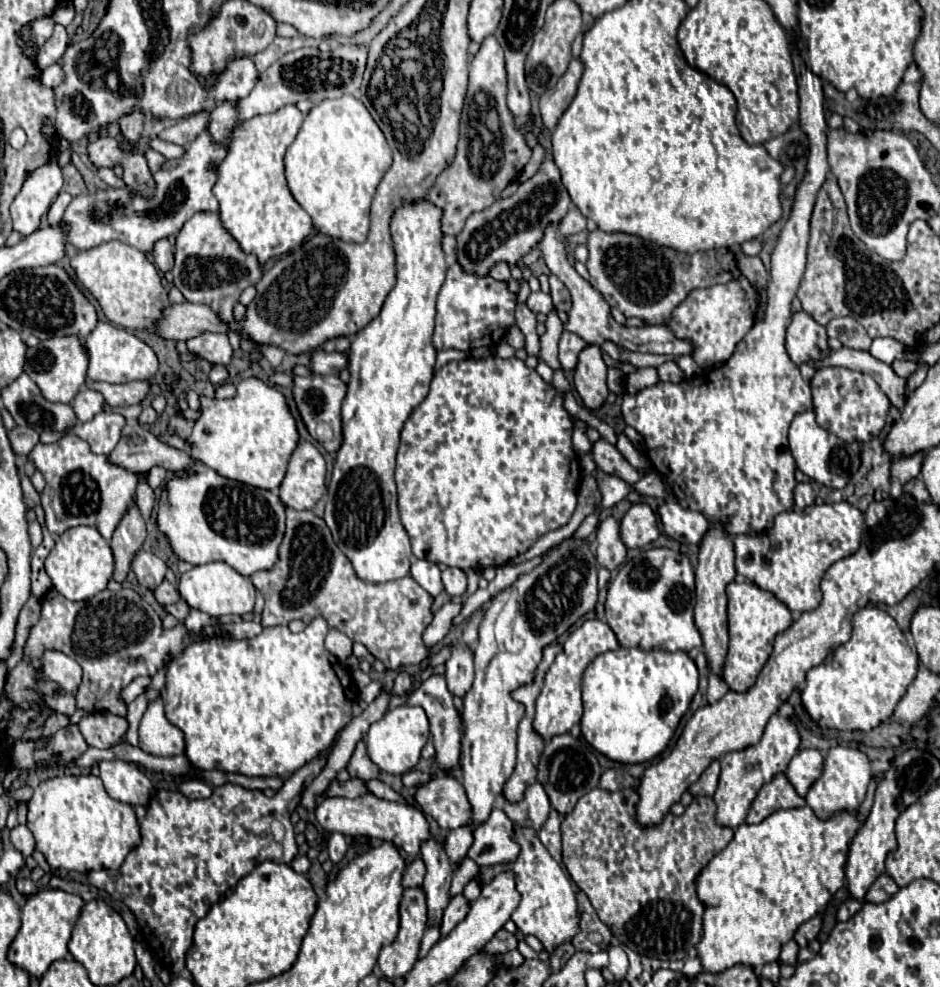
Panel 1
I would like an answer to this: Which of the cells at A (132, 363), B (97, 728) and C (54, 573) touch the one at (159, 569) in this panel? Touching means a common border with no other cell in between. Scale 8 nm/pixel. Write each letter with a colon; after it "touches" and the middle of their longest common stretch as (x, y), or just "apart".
A: apart
B: apart
C: apart

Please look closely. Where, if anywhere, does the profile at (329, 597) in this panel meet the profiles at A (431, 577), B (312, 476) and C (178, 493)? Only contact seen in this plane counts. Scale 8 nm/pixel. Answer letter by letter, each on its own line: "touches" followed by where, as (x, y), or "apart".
A: touches (420, 586)
B: touches (298, 509)
C: touches (278, 546)

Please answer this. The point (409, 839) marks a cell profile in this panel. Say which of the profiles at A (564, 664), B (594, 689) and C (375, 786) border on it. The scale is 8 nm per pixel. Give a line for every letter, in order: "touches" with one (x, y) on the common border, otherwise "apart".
A: apart
B: apart
C: touches (386, 798)

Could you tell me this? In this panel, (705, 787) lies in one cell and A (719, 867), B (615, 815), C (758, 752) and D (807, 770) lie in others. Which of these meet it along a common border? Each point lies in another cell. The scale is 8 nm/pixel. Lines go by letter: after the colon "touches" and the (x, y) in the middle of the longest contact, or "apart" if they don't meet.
A: apart
B: touches (703, 795)
C: touches (718, 777)
D: apart

